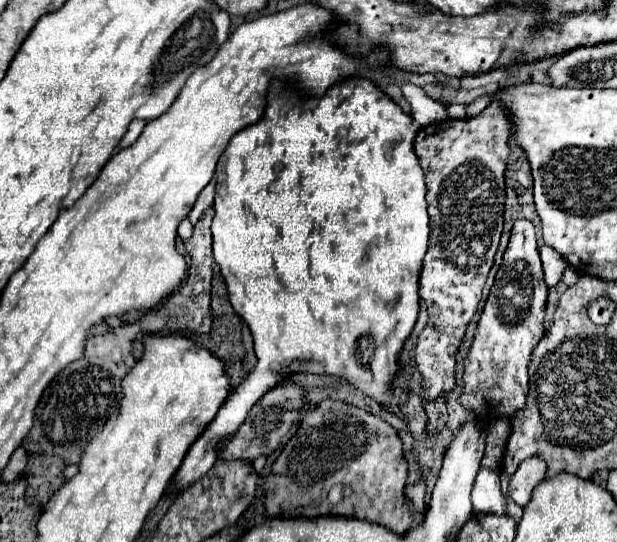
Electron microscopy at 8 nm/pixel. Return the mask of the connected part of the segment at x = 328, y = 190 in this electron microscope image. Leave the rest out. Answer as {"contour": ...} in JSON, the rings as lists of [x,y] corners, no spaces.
{"contour":[[[351,76],[335,82],[325,96],[321,98],[303,98],[301,92],[285,82],[285,80],[273,80],[269,88],[269,98],[267,98],[267,108],[265,114],[259,122],[243,128],[237,132],[227,150],[221,154],[219,164],[217,164],[217,184],[215,184],[215,216],[213,216],[213,254],[215,262],[219,264],[221,276],[227,284],[229,290],[229,300],[235,312],[247,322],[251,334],[253,334],[253,344],[255,344],[255,354],[257,354],[257,366],[255,372],[247,374],[241,384],[227,396],[227,400],[221,404],[217,416],[213,422],[205,428],[205,432],[195,440],[195,444],[189,448],[185,462],[181,464],[179,472],[175,474],[175,480],[181,488],[189,486],[191,482],[199,480],[203,474],[207,474],[213,464],[219,460],[219,446],[223,440],[233,438],[237,434],[239,426],[245,422],[247,414],[251,412],[253,404],[273,386],[283,382],[291,374],[333,374],[333,376],[343,376],[349,384],[361,388],[369,398],[373,398],[379,404],[389,402],[391,392],[389,384],[391,378],[397,370],[397,358],[403,348],[403,342],[407,340],[409,332],[413,330],[417,322],[417,312],[419,312],[419,274],[421,274],[421,262],[427,252],[427,238],[429,238],[429,216],[427,216],[427,204],[425,204],[425,180],[423,180],[423,168],[419,164],[419,158],[415,156],[413,150],[413,140],[419,132],[419,124],[407,116],[379,86],[375,86],[369,78],[361,76]]]}

